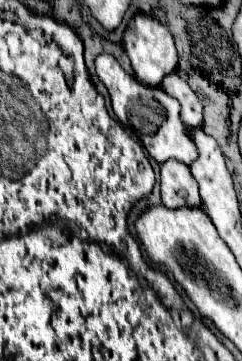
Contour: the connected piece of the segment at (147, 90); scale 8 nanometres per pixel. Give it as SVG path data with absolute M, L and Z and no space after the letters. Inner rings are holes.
M99 54L95 58L95 68L97 68L99 80L105 84L107 92L111 96L111 106L113 106L115 114L125 116L125 120L133 120L133 118L145 120L143 130L139 130L139 140L157 164L163 164L169 158L179 160L183 164L191 164L197 158L197 146L189 134L189 128L181 122L181 116L179 116L181 108L173 96L169 96L161 88L151 88L151 86L137 82L133 76L129 76L119 66L119 62L111 54ZM149 130L155 130L155 132L149 134Z

